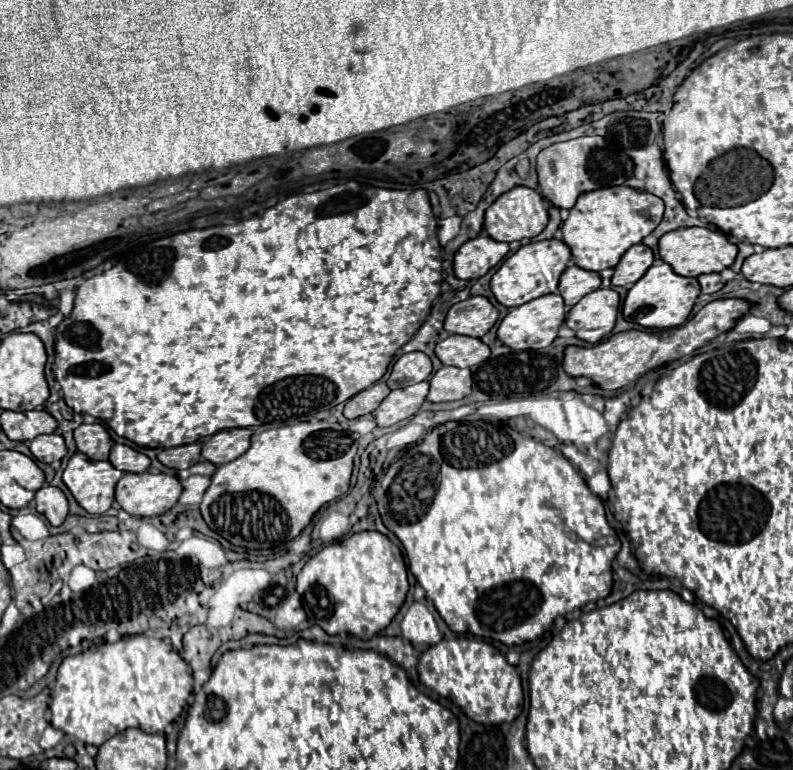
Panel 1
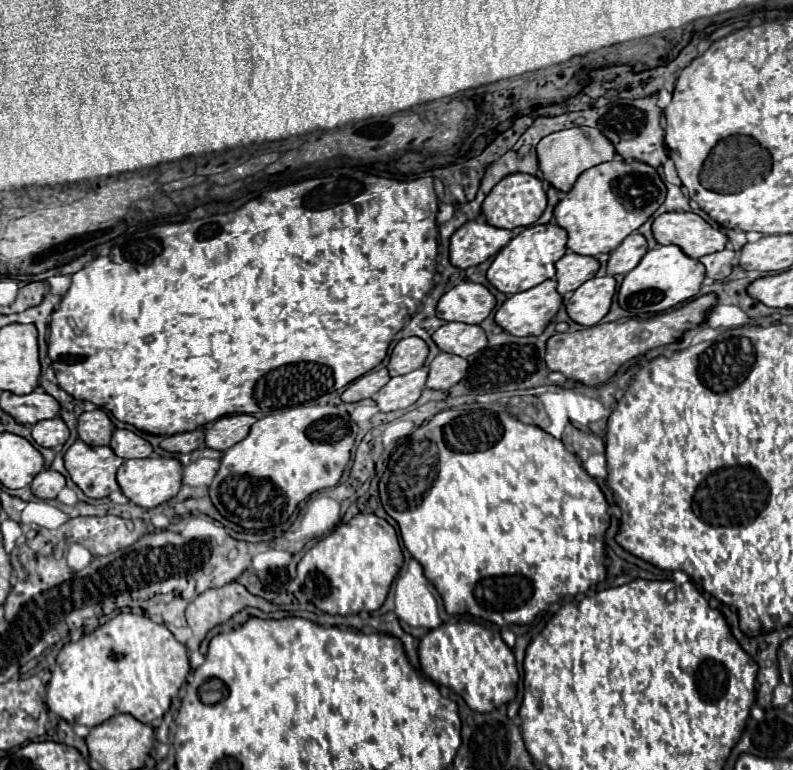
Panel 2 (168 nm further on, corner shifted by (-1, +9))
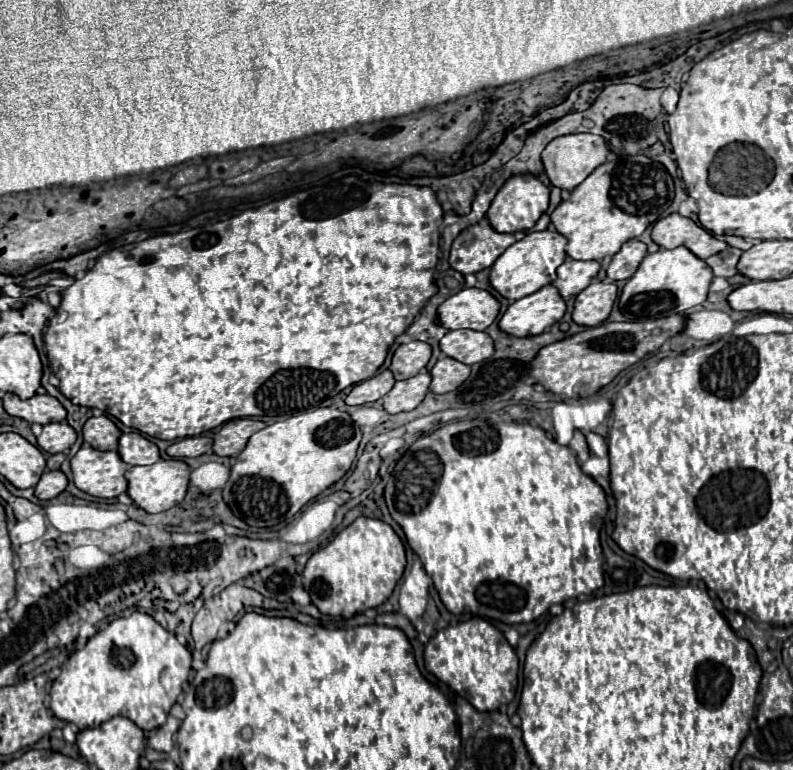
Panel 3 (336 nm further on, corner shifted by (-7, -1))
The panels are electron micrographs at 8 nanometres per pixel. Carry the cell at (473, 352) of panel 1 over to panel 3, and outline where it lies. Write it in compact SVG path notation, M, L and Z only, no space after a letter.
M449 330L439 340L439 346L445 356L469 366L493 356L493 340L477 330Z

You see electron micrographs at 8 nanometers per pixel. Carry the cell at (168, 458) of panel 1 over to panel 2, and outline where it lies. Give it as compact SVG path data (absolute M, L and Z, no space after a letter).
M193 430L193 432L183 432L183 434L173 434L165 436L161 440L161 448L173 454L189 454L203 446L203 430Z

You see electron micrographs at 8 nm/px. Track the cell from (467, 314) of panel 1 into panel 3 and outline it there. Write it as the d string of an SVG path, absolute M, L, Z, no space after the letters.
M465 288L449 296L437 310L441 326L447 330L471 328L485 330L499 314L499 302L493 294L481 288Z

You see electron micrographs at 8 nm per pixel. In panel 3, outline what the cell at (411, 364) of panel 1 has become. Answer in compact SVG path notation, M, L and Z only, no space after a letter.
M411 340L407 344L401 344L391 358L389 370L393 372L395 380L407 380L415 374L419 374L431 358L431 346L427 342Z

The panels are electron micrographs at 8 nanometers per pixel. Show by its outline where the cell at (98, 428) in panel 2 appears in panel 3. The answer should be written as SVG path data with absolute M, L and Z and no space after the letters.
M109 416L89 418L83 426L83 438L97 450L117 450L121 430L115 426L115 422Z

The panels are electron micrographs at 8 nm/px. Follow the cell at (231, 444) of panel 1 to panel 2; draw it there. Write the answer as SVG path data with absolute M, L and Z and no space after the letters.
M251 414L223 416L223 418L219 418L219 420L215 420L213 424L207 426L205 444L209 448L213 448L213 450L225 452L225 450L235 446L237 442L241 442L249 434L255 420L257 418L251 416Z

